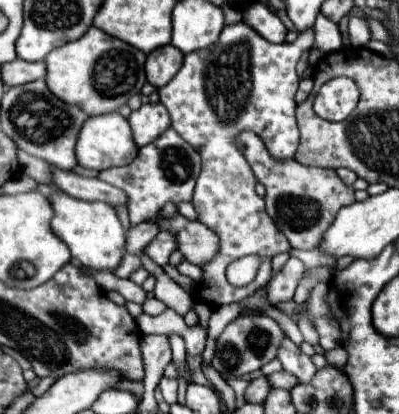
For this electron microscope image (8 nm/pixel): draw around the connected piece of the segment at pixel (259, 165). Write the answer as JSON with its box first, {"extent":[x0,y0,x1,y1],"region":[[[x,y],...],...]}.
{"extent":[237,130,355,250],"region":[[[243,130],[237,136],[237,146],[241,154],[245,154],[245,160],[249,162],[255,178],[267,188],[265,194],[267,214],[273,218],[277,228],[287,236],[293,248],[313,250],[319,244],[321,234],[335,220],[337,210],[341,206],[349,206],[355,202],[353,188],[345,186],[335,174],[335,170],[311,168],[311,166],[307,168],[295,160],[285,160],[285,162],[273,160],[263,140],[251,130]]]}

